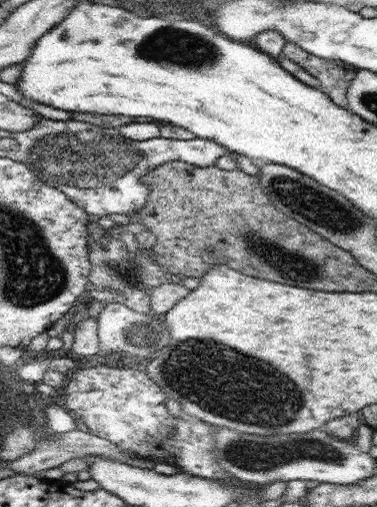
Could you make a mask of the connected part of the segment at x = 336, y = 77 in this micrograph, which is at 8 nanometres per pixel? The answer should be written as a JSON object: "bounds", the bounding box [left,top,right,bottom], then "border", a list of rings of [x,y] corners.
{"bounds":[282,42,358,109],"border":[[[286,42],[282,55],[316,77],[321,85],[320,90],[328,95],[333,103],[343,109],[349,109],[346,95],[358,68],[346,64],[343,60],[323,59],[311,55],[291,42]]]}

